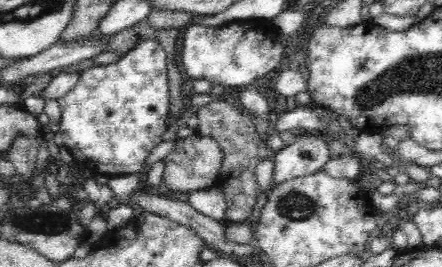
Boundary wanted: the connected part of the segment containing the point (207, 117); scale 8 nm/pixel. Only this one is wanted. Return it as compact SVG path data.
M217 98L198 107L196 117L198 129L195 132L215 140L222 152L221 166L213 187L221 191L225 200L224 223L244 223L252 215L260 194L254 174L255 166L261 160L272 157L265 137L256 130L254 116L247 112L241 113L233 105Z

